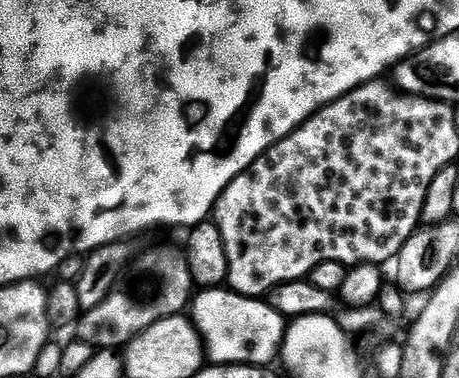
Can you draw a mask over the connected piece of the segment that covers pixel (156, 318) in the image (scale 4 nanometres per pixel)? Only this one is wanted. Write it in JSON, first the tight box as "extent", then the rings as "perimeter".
{"extent":[76,249,196,348],"perimeter":[[[181,249],[150,250],[130,267],[125,267],[120,281],[96,308],[85,311],[76,323],[77,337],[95,348],[124,348],[152,324],[181,315],[191,305],[196,283],[185,253]]]}

